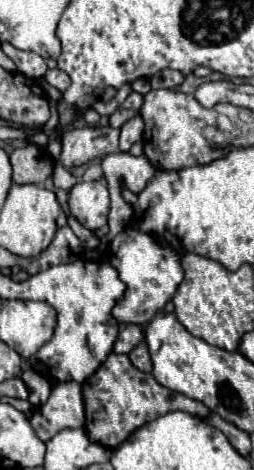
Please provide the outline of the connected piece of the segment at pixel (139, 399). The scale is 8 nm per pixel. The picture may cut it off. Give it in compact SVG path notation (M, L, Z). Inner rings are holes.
M110 354L108 360L100 364L100 368L82 384L82 394L86 406L86 432L90 440L100 442L106 448L116 448L138 426L172 410L182 410L196 418L206 418L210 414L210 410L202 402L192 400L180 392L168 390L158 384L152 374L134 368L126 354Z

